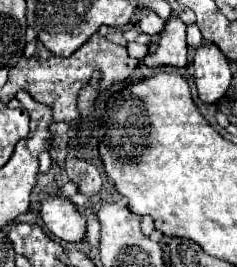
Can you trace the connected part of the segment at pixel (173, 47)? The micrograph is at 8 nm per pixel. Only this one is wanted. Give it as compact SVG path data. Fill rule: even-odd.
M171 16L165 22L163 32L159 34L159 44L157 52L145 60L149 68L159 68L159 66L175 66L183 68L187 64L187 42L185 42L185 24L177 18Z

